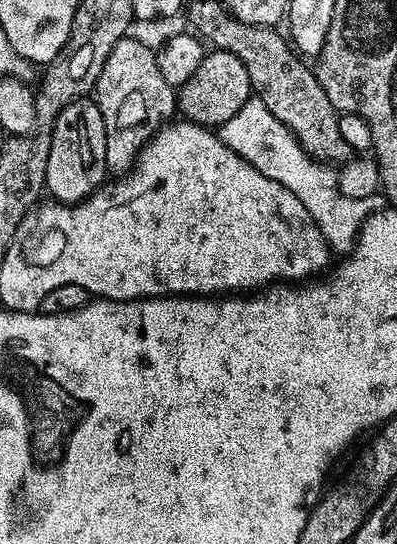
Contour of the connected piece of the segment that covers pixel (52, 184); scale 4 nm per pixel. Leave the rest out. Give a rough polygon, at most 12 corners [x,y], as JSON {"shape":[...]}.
{"shape":[[95,98],[51,124],[44,185],[81,203],[109,174],[106,125]]}

